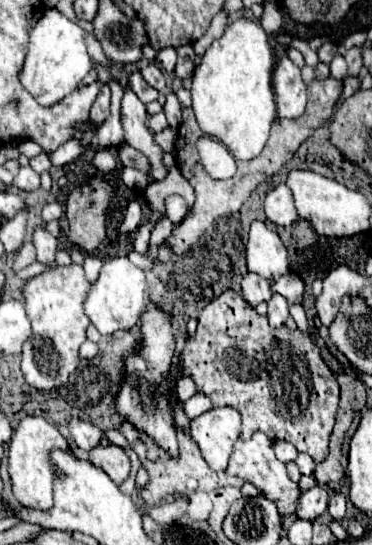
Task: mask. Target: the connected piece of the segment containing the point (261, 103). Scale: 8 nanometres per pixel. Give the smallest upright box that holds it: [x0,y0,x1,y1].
[191,18,277,160]

